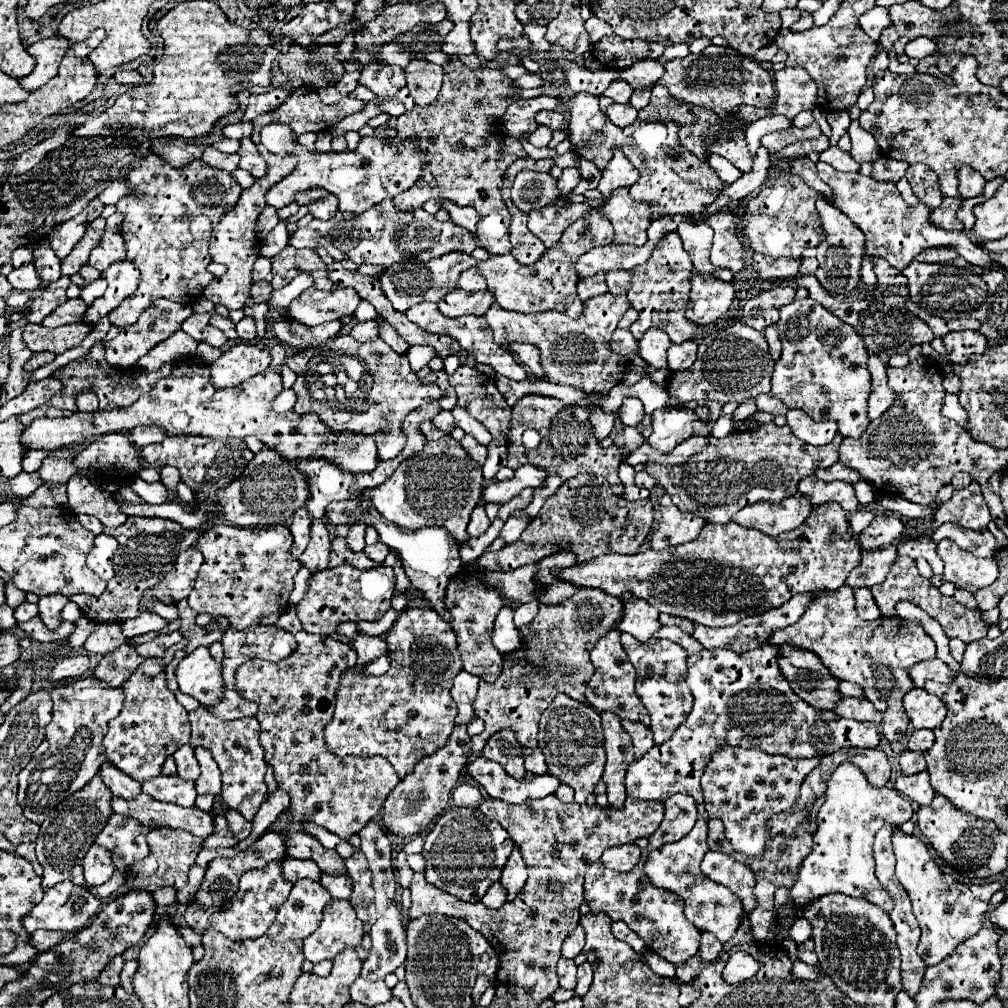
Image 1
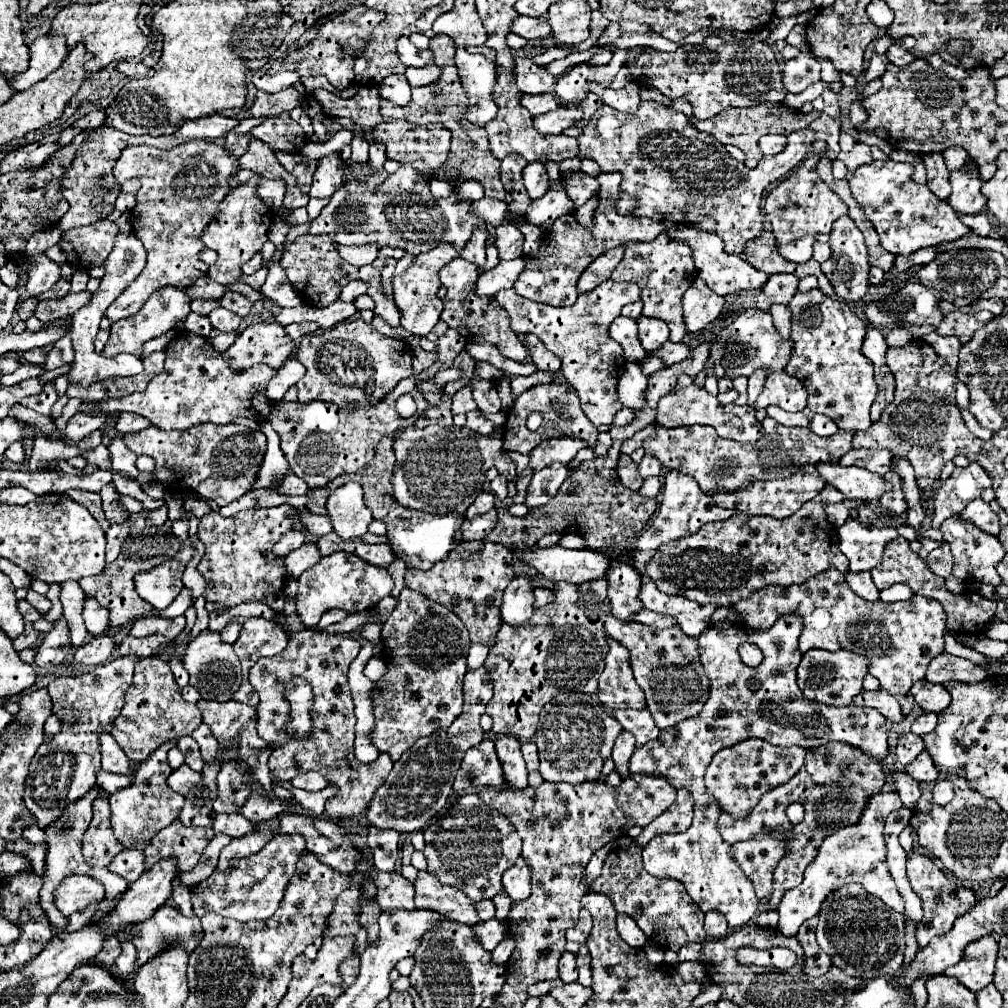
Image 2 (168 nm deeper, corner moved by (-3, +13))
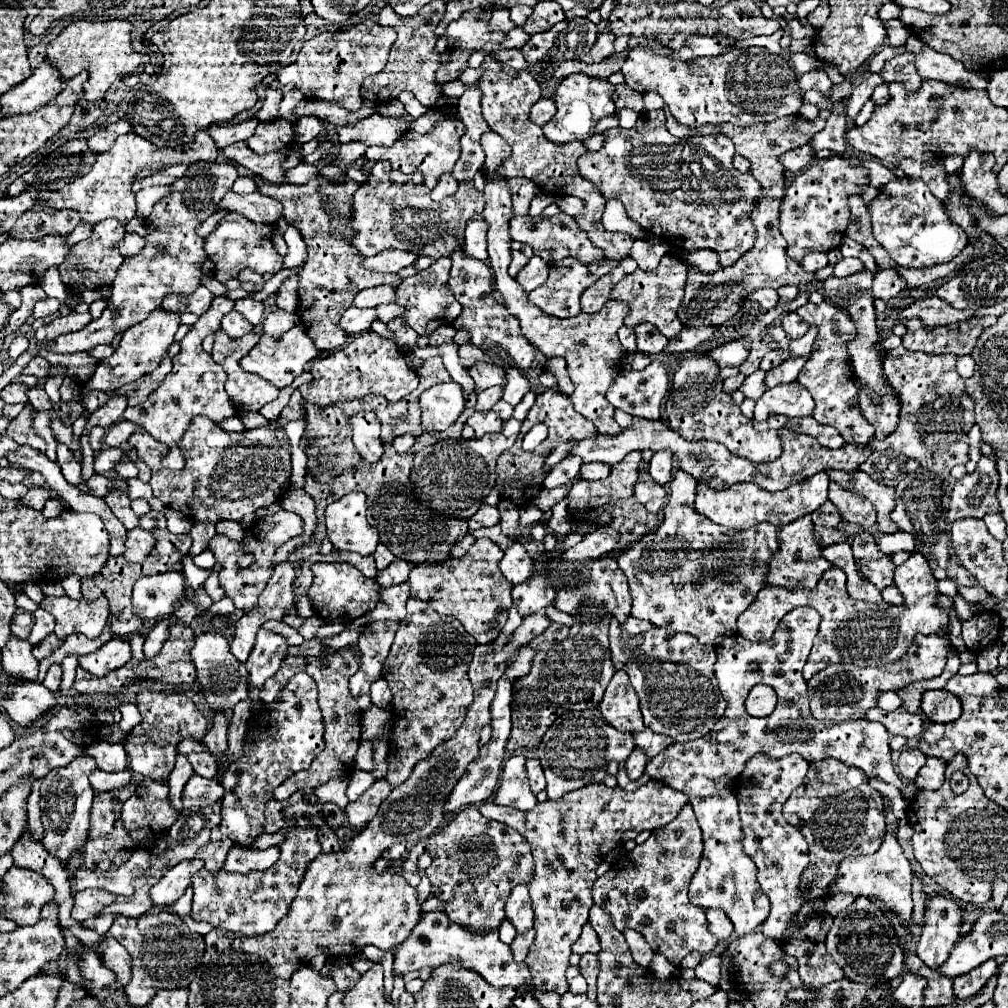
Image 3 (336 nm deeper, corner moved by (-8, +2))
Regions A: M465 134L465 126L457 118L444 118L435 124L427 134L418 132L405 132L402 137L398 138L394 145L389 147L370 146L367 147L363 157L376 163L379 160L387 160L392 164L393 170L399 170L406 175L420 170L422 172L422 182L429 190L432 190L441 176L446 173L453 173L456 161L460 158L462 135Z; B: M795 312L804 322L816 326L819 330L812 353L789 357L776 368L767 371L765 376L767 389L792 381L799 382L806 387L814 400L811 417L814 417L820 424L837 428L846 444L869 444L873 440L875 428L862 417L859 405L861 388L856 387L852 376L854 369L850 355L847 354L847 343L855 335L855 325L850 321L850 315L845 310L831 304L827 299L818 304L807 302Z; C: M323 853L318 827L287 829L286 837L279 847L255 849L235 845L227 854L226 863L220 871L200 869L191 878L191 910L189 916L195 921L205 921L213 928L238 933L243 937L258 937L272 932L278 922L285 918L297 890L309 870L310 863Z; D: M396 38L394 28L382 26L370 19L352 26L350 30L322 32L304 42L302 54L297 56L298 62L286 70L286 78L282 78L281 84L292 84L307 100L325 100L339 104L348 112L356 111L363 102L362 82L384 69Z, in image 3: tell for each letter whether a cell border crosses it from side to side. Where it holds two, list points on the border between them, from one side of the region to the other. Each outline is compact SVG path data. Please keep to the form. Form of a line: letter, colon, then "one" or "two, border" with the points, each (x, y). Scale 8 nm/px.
A: one
B: two, border (811, 355), (799, 371), (797, 380)
C: two, border (279, 847), (280, 857), (265, 870), (254, 870), (242, 874), (225, 871), (223, 868)
D: one

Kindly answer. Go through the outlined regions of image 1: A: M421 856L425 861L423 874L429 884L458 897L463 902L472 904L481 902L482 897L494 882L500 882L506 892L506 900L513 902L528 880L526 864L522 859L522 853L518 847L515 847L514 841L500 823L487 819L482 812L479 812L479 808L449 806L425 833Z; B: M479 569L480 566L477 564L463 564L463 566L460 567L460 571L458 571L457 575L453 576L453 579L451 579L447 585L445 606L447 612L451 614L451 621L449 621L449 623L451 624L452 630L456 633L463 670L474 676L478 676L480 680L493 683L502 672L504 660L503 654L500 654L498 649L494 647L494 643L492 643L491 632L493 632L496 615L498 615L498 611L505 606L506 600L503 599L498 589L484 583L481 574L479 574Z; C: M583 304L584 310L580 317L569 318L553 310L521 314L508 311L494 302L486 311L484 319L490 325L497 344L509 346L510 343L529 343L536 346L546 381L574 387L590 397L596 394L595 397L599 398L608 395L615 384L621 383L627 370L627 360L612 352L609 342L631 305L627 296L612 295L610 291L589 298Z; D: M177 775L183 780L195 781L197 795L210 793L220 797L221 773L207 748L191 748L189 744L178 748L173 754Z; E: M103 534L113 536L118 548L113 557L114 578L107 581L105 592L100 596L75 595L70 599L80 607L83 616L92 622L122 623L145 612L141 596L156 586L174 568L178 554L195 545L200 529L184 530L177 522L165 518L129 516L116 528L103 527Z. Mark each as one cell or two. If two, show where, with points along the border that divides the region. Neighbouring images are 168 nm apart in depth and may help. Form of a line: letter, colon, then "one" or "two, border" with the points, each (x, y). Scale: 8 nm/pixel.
A: two, border (515, 847), (510, 852), (501, 869), (499, 881)
B: one
C: one
D: two, border (194, 749), (193, 754), (200, 770), (195, 781)
E: one

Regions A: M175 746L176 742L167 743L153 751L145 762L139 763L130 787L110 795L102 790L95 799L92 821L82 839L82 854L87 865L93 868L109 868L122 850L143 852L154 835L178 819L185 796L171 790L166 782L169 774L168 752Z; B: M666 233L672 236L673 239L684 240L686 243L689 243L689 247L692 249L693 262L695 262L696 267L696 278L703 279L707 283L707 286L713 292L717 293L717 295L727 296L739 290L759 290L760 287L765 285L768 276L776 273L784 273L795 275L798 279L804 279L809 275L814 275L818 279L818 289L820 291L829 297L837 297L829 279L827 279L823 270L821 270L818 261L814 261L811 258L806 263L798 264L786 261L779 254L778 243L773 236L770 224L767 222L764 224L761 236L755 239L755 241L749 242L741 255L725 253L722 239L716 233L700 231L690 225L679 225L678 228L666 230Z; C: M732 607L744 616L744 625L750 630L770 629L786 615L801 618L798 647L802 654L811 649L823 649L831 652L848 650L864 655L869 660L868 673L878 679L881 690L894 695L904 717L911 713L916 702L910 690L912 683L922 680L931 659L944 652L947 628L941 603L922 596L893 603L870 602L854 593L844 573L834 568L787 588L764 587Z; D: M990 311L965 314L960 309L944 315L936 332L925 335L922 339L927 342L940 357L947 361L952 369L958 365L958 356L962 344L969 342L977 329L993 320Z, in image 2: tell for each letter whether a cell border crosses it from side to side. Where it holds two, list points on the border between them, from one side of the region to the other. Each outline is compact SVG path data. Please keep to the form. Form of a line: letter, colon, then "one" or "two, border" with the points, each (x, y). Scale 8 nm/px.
A: two, border (109, 795), (107, 797), (109, 824), (114, 837), (124, 849)
B: two, border (739, 256), (753, 266), (767, 276)
C: one
D: two, border (936, 332), (941, 335), (954, 335), (961, 344)

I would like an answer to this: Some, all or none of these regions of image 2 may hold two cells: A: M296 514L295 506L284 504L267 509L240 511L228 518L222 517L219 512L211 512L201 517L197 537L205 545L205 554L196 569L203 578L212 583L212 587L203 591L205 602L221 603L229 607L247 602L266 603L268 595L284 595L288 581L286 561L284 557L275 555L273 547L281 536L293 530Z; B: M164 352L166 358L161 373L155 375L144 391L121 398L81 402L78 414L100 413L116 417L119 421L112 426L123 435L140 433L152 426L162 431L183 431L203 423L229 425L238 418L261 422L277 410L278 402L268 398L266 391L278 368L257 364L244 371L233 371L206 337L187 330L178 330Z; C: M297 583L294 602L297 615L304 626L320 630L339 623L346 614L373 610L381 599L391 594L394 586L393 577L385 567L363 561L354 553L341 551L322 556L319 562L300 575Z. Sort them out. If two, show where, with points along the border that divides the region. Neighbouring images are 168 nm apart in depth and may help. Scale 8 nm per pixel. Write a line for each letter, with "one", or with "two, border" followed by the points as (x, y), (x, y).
A: one
B: two, border (116, 417), (119, 413), (130, 411), (141, 414), (152, 425)
C: two, border (346, 613), (340, 608), (327, 610), (320, 617), (316, 626)

